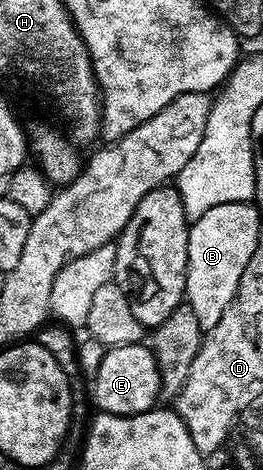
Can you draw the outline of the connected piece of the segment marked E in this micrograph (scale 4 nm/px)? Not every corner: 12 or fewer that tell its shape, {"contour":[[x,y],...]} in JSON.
{"contour":[[140,342],[107,348],[94,407],[141,414],[161,396],[157,358]]}

